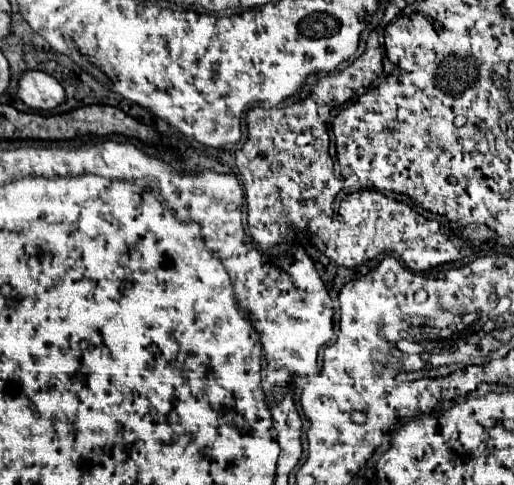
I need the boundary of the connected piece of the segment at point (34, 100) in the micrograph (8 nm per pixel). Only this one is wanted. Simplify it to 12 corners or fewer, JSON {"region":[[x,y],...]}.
{"region":[[41,70],[19,78],[17,96],[51,110],[65,100],[63,86]]}

